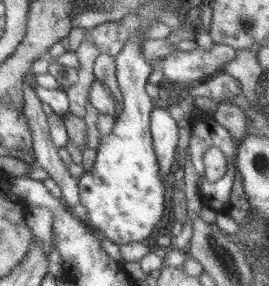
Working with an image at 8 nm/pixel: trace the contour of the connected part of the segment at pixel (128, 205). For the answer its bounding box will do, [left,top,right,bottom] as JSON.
[79,34,164,246]

